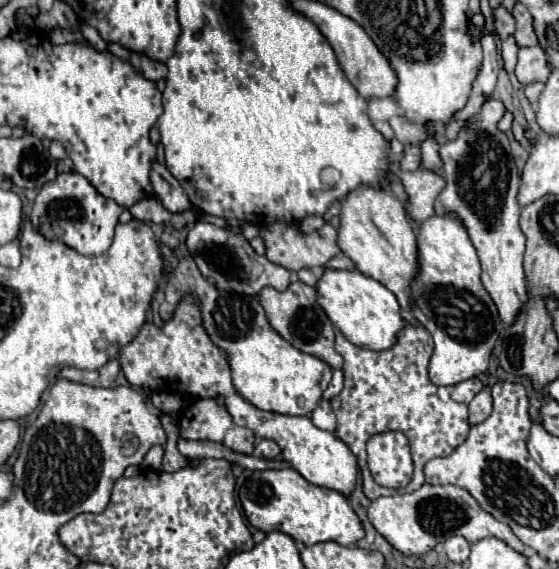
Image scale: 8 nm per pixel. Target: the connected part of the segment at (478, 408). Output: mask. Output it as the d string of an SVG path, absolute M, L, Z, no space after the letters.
M483 388L473 398L473 402L469 402L469 424L475 426L475 424L481 424L483 420L487 420L489 414L491 414L491 408L493 408L491 388Z

